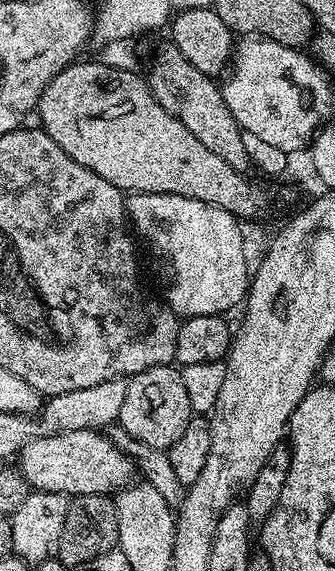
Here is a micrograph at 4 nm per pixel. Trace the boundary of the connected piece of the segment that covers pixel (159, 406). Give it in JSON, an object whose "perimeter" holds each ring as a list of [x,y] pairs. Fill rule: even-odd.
{"perimeter":[[[160,364],[137,373],[126,383],[119,426],[141,444],[167,450],[179,442],[183,430],[187,430],[187,422],[194,415],[191,398],[187,398],[187,386],[183,386],[180,371],[176,367]]]}

